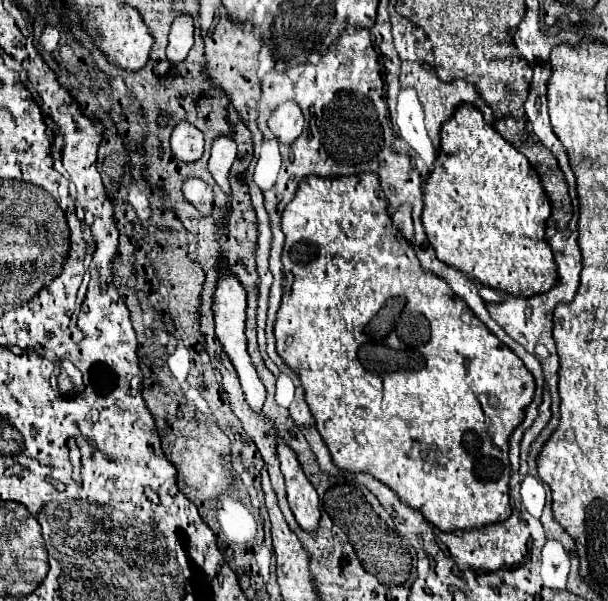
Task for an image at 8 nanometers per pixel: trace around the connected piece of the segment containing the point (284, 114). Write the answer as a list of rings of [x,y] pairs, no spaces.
[[[296,102],[280,104],[268,120],[268,128],[282,144],[292,144],[302,134],[302,126],[304,126],[304,116]]]

